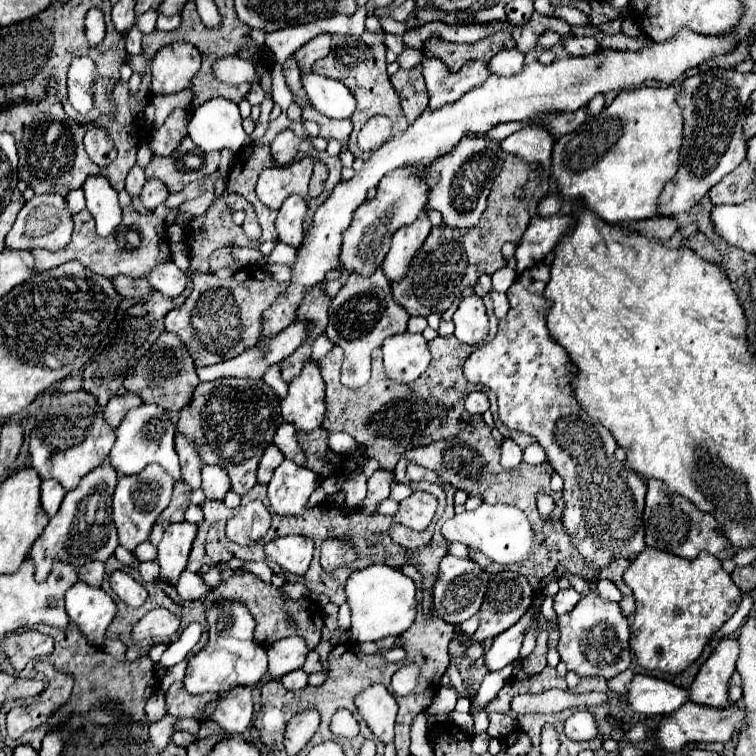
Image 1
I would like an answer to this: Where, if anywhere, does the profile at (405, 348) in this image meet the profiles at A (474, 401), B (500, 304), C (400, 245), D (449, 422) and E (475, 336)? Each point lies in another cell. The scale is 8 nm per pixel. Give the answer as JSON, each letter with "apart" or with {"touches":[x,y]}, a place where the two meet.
{"A":"apart","B":"apart","C":"apart","D":{"touches":[391,378]},"E":"apart"}

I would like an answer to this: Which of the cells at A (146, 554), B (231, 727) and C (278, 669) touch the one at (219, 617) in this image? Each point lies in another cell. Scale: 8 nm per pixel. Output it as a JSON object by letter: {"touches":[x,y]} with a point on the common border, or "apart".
{"A":"apart","B":{"touches":[237,686]},"C":{"touches":[267,660]}}

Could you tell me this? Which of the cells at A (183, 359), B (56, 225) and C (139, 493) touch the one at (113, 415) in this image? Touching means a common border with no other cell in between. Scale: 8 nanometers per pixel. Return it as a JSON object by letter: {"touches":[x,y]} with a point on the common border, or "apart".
{"A":{"touches":[137,395]},"B":"apart","C":"apart"}

